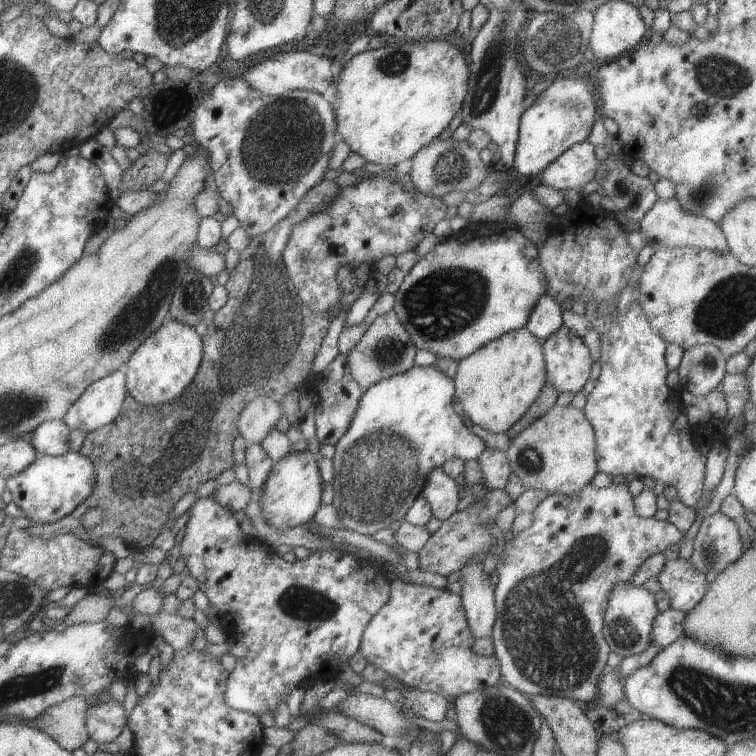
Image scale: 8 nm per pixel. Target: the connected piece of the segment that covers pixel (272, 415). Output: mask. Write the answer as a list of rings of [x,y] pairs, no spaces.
[[[262,395],[253,398],[237,418],[238,434],[243,437],[245,444],[260,444],[265,434],[276,426],[282,415],[282,407],[272,396]]]

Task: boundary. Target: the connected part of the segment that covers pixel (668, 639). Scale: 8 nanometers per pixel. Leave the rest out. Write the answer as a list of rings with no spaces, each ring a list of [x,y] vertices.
[[[669,608],[658,612],[651,624],[650,642],[660,650],[666,648],[683,634],[682,623],[685,613]]]

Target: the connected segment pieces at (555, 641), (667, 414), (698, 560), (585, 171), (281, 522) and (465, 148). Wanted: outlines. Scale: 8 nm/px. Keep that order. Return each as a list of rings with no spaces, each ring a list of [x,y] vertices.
[[[589,483],[583,486],[577,493],[563,495],[560,493],[549,494],[539,505],[532,511],[533,521],[529,528],[512,534],[513,538],[505,542],[503,552],[497,559],[496,572],[499,580],[494,586],[494,606],[496,609],[496,618],[491,630],[490,638],[494,645],[494,656],[499,664],[500,679],[509,687],[515,688],[526,697],[545,696],[545,697],[562,697],[565,699],[580,700],[593,706],[593,701],[598,694],[599,679],[607,669],[606,661],[610,649],[603,639],[603,614],[605,613],[608,594],[619,582],[631,581],[635,570],[649,556],[662,553],[670,545],[675,545],[682,541],[683,532],[679,532],[669,521],[657,521],[654,516],[639,517],[635,512],[632,504],[632,496],[629,494],[626,483],[609,484],[607,488],[596,489]]]
[[[637,301],[631,302],[624,315],[616,317],[612,314],[603,319],[607,323],[604,324],[607,329],[603,334],[599,333],[601,351],[598,362],[601,372],[594,381],[594,388],[588,395],[583,410],[594,433],[597,472],[611,477],[632,474],[639,480],[652,478],[664,486],[673,487],[677,491],[678,500],[685,507],[693,509],[701,494],[706,458],[698,453],[697,445],[694,444],[694,432],[675,432],[673,428],[673,423],[681,411],[677,410],[679,398],[671,394],[665,382],[669,371],[664,360],[666,343],[650,328]]]
[[[720,511],[702,518],[693,549],[688,562],[698,572],[713,568],[718,574],[744,552],[738,527]]]
[[[587,140],[573,144],[543,170],[541,184],[557,191],[578,191],[594,179],[598,162],[594,147]]]
[[[310,451],[291,452],[274,462],[266,480],[263,482],[262,494],[258,506],[263,521],[275,531],[291,529],[312,519],[321,505],[322,480],[316,466],[317,457]]]
[[[451,137],[444,140],[433,138],[411,158],[411,163],[408,176],[414,190],[433,197],[441,197],[453,191],[466,193],[479,188],[479,184],[491,170],[491,167],[485,166],[481,161],[479,151],[470,146],[466,140],[456,142]]]

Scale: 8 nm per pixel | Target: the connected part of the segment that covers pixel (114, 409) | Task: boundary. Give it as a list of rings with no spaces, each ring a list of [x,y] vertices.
[[[124,362],[118,370],[93,382],[71,404],[62,422],[71,430],[79,429],[86,434],[112,422],[127,396],[125,372]]]

